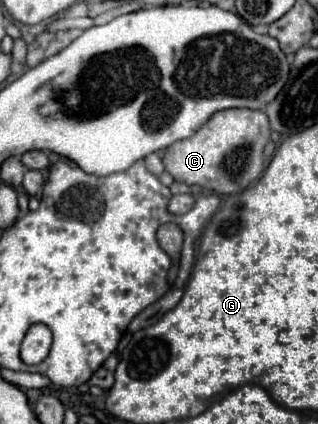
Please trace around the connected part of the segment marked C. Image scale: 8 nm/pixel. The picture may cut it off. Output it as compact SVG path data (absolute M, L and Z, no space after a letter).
M229 108L215 112L191 138L171 144L163 154L165 170L189 186L199 184L217 194L235 194L245 190L263 172L263 148L271 130L263 110Z

